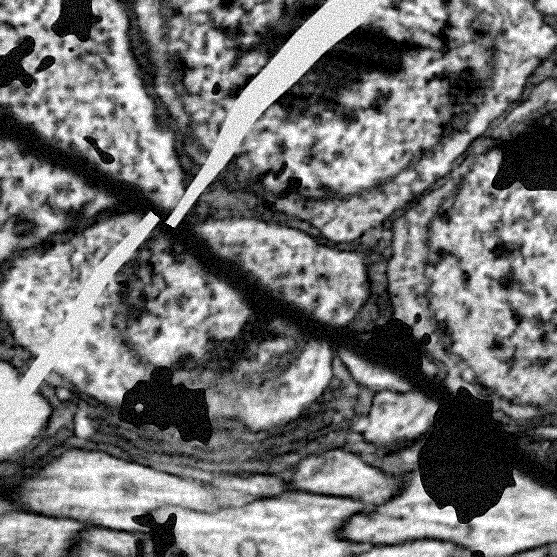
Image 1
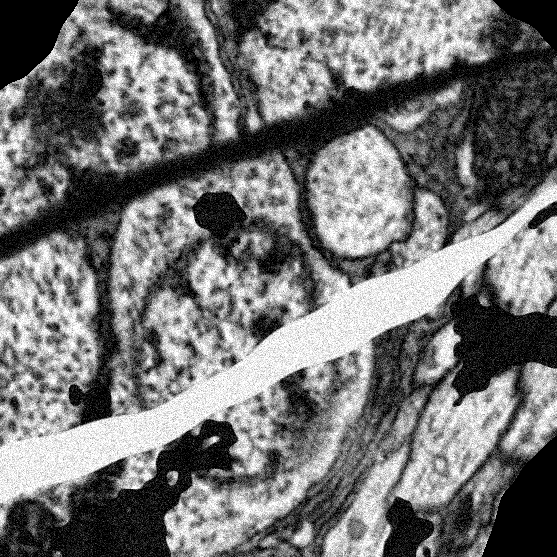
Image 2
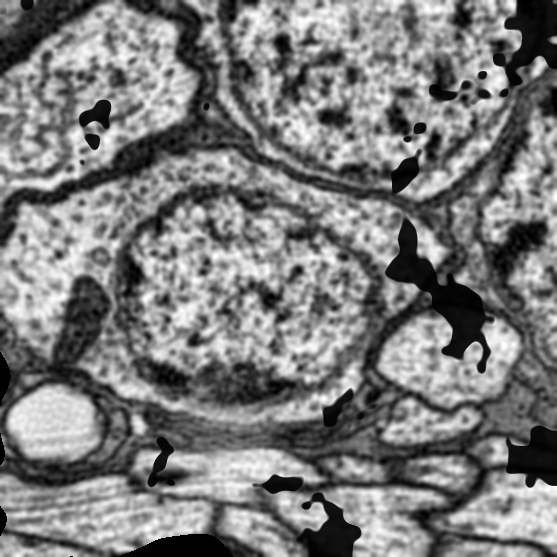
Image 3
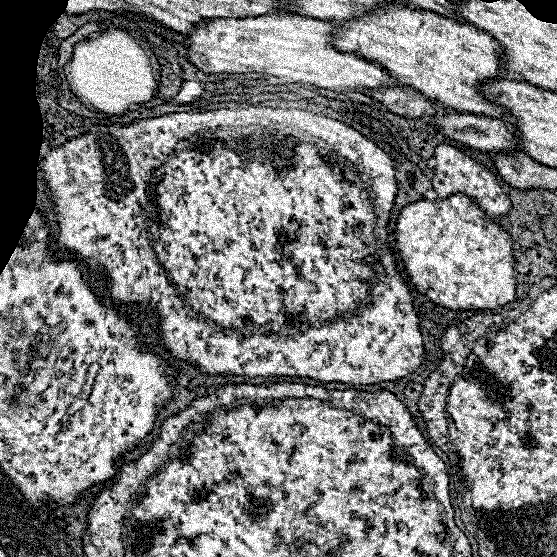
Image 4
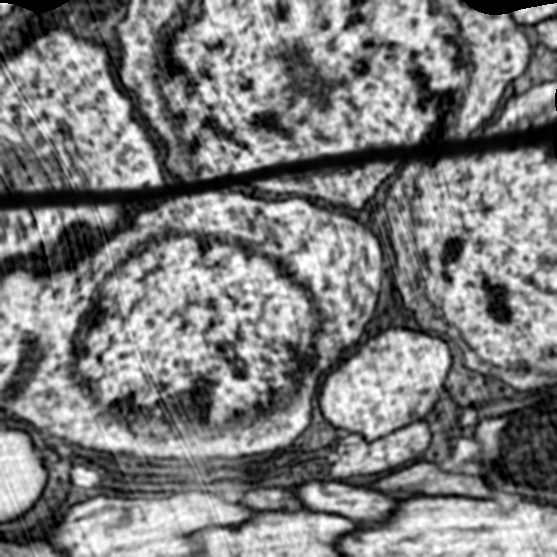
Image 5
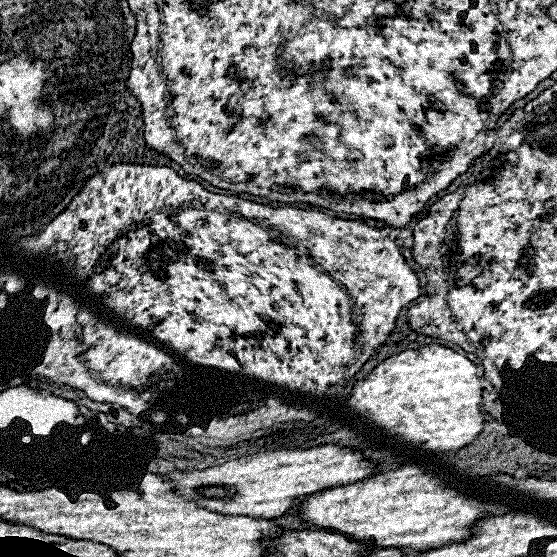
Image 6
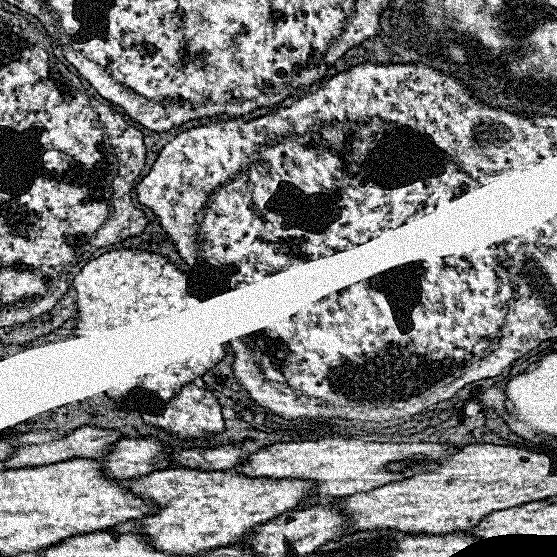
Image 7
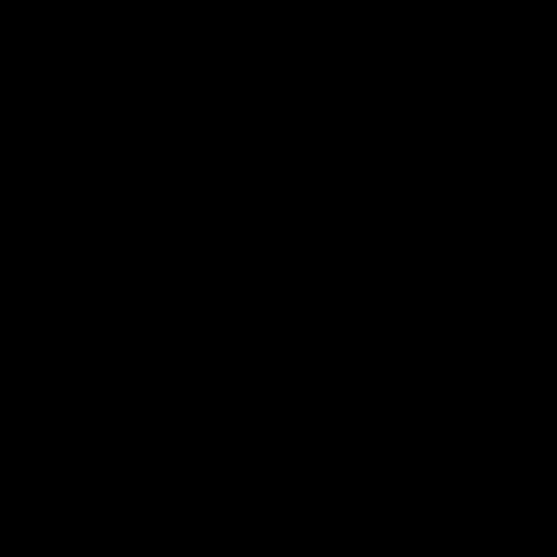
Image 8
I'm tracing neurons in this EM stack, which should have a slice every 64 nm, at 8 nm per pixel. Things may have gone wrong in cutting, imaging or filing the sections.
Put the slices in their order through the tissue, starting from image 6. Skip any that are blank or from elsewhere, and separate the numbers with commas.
6, 7, 3, 4, 5, 2, 1

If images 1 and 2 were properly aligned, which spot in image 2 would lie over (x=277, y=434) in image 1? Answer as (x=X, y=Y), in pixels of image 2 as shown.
(x=370, y=389)

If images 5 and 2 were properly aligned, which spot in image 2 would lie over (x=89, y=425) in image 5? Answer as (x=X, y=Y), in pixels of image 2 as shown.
(x=270, y=503)

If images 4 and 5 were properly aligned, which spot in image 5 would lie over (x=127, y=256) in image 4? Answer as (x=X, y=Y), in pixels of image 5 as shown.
(x=72, y=271)

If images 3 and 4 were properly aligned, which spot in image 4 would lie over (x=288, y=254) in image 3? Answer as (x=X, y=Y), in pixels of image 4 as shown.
(x=289, y=292)

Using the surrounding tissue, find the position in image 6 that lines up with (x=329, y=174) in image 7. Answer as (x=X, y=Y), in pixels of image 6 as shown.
(x=201, y=246)

